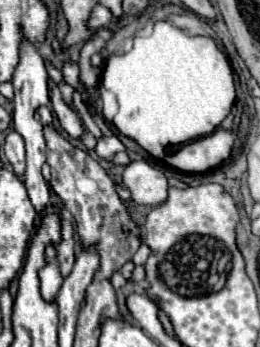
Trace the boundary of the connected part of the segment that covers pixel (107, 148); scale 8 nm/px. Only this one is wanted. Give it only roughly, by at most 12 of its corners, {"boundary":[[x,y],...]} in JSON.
{"boundary":[[102,135],[96,153],[112,159],[114,153],[124,151],[116,135]]}

